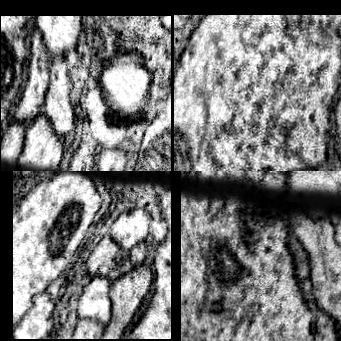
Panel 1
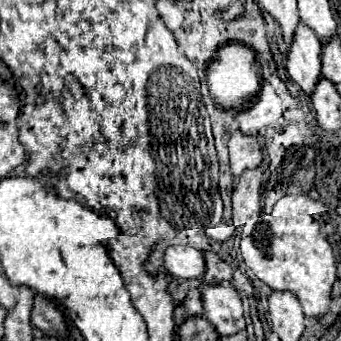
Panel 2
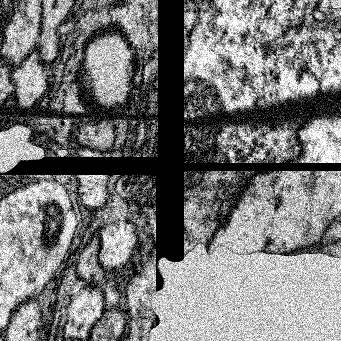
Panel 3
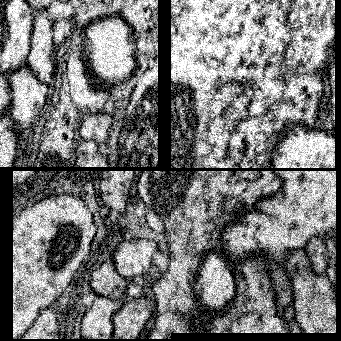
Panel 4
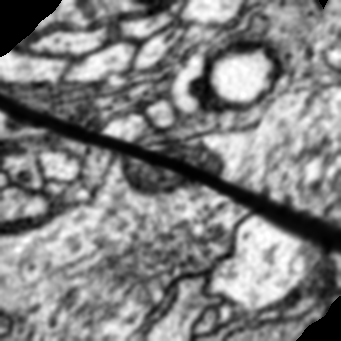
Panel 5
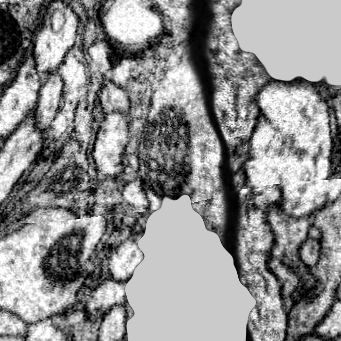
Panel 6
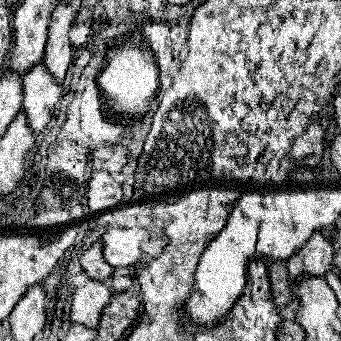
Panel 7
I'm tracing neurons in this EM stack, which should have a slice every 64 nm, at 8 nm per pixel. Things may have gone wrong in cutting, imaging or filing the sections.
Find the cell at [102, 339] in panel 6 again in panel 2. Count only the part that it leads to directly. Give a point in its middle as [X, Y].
[222, 304]

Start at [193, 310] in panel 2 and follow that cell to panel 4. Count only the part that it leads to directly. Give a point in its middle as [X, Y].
[135, 286]

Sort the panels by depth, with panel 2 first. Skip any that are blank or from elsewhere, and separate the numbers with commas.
2, 3, 7, 4, 1, 5, 6

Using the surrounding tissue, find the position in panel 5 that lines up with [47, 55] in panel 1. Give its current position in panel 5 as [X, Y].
[192, 7]

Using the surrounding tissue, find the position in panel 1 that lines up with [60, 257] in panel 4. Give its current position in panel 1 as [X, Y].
[62, 238]

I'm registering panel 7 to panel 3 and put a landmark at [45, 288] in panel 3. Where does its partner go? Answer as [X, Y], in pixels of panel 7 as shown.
[52, 271]

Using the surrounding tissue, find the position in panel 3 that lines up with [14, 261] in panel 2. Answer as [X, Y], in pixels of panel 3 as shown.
[317, 232]

